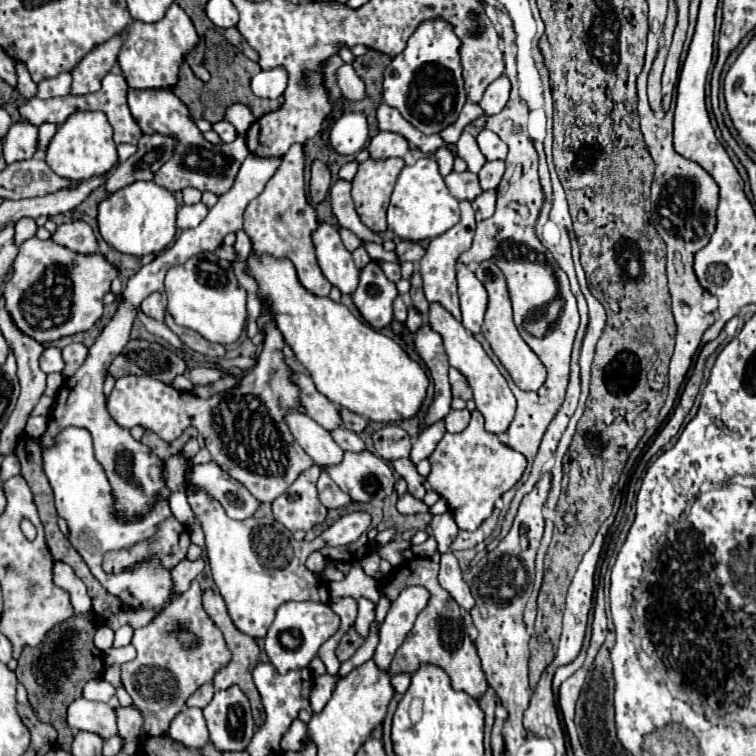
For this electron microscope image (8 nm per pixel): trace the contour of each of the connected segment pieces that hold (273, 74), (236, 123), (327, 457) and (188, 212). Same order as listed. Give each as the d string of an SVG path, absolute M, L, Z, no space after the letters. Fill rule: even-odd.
M262 70L252 78L252 92L258 98L278 98L284 92L284 86L288 82L286 70Z
M236 102L236 104L230 104L230 106L226 108L224 120L230 122L230 124L236 128L238 134L246 134L248 126L254 122L254 114L252 114L252 110L250 110L248 106Z
M288 414L286 422L294 440L304 448L316 466L330 468L342 462L344 450L340 450L330 432L324 430L318 422L312 422L312 418L306 414Z
M200 202L200 204L194 204L194 206L182 206L178 210L178 218L176 218L176 226L178 228L194 228L198 226L208 214L208 208Z

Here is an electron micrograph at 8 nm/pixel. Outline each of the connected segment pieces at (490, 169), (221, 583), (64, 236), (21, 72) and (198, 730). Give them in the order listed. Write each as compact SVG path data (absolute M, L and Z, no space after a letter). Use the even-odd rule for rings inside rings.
M502 160L486 162L482 166L482 170L478 172L482 190L496 190L498 184L500 184L500 180L502 180L502 176L504 176L504 162Z
M188 484L186 486L188 502L200 522L206 536L206 554L212 568L214 582L226 602L228 614L238 630L252 638L264 638L268 626L274 620L276 608L288 600L314 600L314 602L330 602L328 582L318 574L306 570L306 558L328 546L328 544L350 544L360 538L362 532L370 528L370 514L352 512L336 520L328 530L324 530L312 542L296 542L292 532L280 522L260 524L256 518L232 520L212 496L208 496L202 488Z
M72 220L72 222L60 224L58 230L52 234L52 240L56 244L68 246L70 250L76 250L80 254L98 252L96 236L94 236L92 228L84 220Z
M16 62L16 74L18 74L18 92L24 96L24 98L34 98L36 96L36 84L32 82L26 66L22 62Z
M184 708L170 724L168 736L180 744L184 744L190 750L200 750L204 748L210 738L208 738L208 728L206 720L202 716L200 708Z

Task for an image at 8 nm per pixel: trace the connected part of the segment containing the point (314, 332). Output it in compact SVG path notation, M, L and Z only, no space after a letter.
M250 256L248 272L260 286L258 296L270 300L276 326L286 344L306 366L318 392L322 392L330 402L380 424L408 420L420 412L430 380L422 366L392 338L360 322L344 304L310 294L298 282L296 270L288 260Z

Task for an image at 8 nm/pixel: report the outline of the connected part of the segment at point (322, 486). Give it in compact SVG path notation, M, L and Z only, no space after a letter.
M322 472L320 478L318 478L318 500L320 500L320 504L324 504L328 510L346 506L346 504L350 502L348 494L344 494L344 492L336 486L336 482L332 482L332 478L330 478L326 472Z

